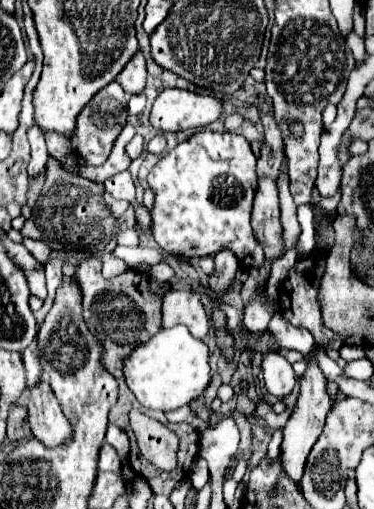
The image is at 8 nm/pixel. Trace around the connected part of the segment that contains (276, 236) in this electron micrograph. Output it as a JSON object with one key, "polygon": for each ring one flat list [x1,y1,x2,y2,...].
{"polygon":[[259,178,255,202,251,212,251,226,255,238,265,250,265,258,275,260,281,254,281,222,279,222,279,190,276,178]]}

